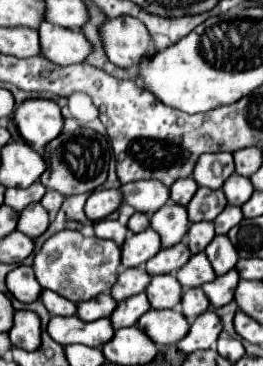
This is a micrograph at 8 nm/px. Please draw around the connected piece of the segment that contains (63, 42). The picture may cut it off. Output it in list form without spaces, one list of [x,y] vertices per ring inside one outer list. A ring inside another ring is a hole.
[[[42,22],[38,32],[42,38],[42,54],[58,66],[82,64],[92,54],[92,44],[80,30]]]

